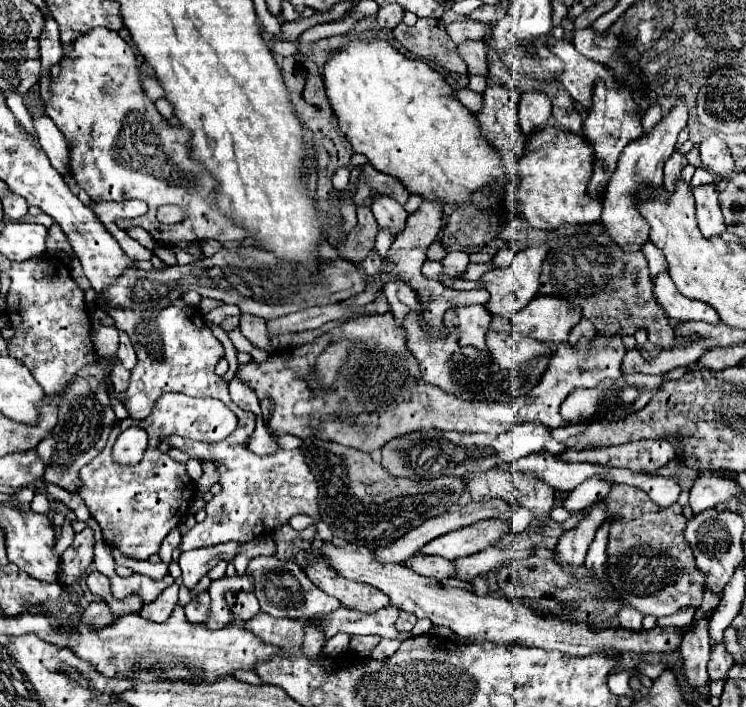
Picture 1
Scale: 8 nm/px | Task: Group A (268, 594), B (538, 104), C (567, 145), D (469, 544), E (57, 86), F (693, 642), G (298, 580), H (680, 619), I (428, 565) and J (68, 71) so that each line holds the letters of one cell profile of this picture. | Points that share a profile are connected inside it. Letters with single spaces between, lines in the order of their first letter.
A G
B
C
D
E J
F
H
I

